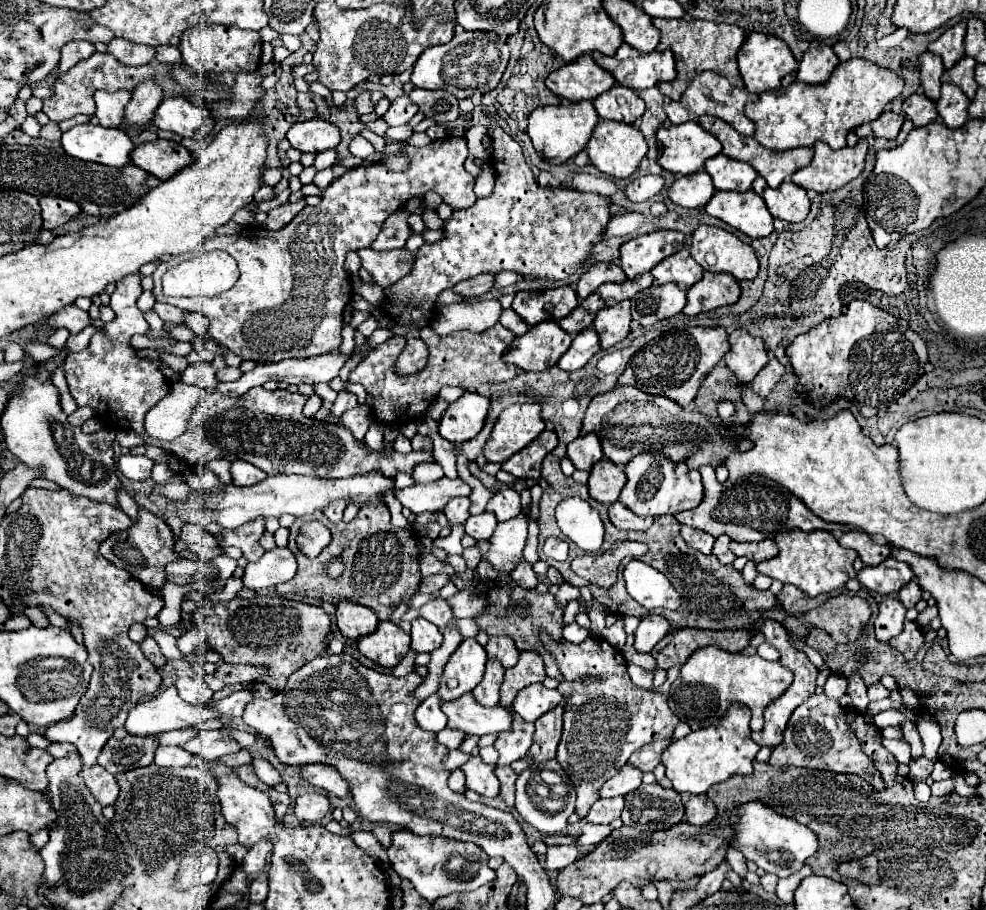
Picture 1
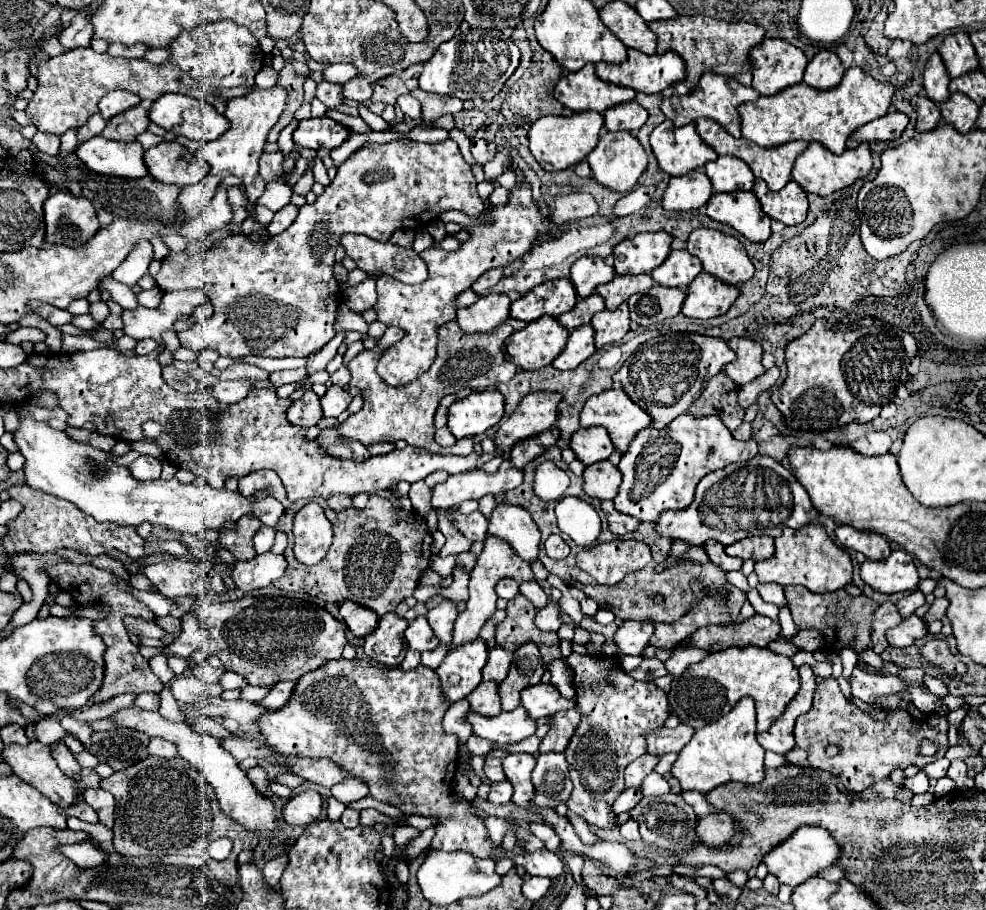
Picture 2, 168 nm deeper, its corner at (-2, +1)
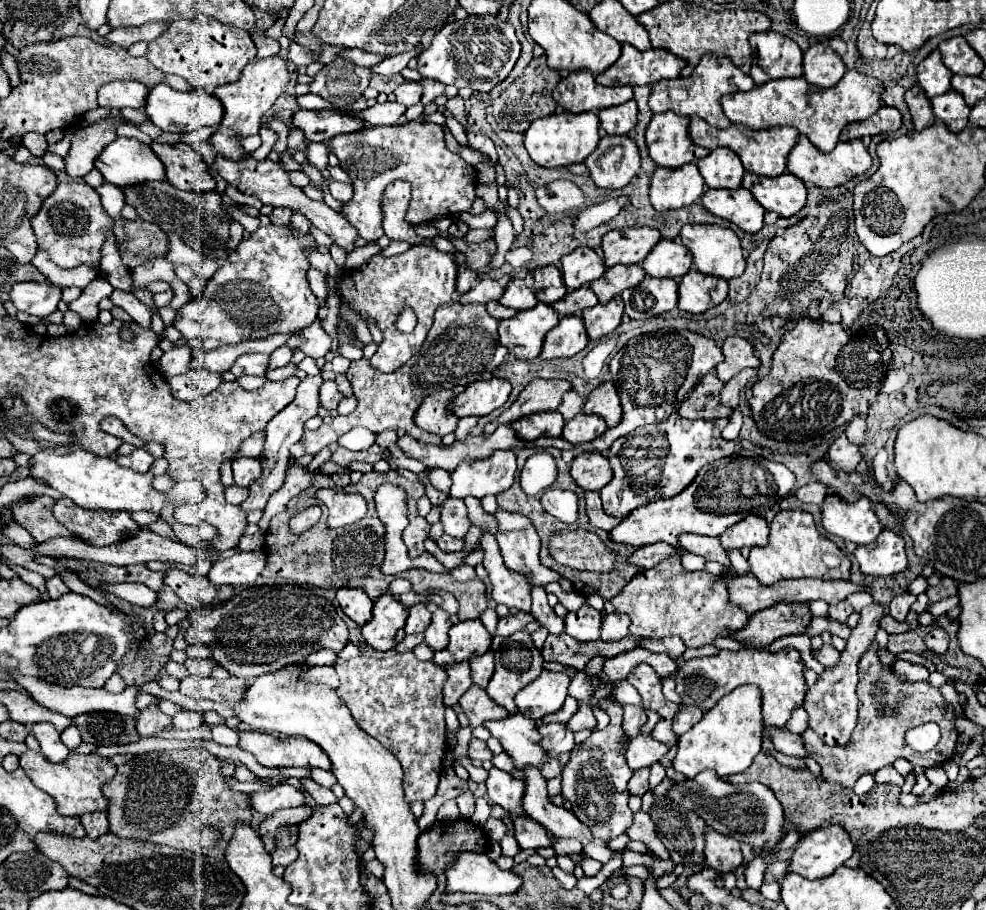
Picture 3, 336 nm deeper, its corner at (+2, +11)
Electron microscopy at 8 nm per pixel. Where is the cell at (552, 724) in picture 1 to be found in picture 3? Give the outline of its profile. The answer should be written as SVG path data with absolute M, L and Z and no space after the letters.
M578 701L578 711L576 711L576 715L566 723L566 727L576 733L576 731L582 731L582 729L594 729L594 725L596 725L596 719L594 719L594 715L592 715L590 705L586 705L584 701Z

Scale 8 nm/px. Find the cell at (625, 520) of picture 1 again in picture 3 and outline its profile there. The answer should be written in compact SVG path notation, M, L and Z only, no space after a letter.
M586 493L586 513L590 517L590 523L598 529L604 529L604 531L610 531L612 527L616 527L622 519L616 519L612 515L608 515L604 509L602 509L602 501L600 501L600 495L598 493Z

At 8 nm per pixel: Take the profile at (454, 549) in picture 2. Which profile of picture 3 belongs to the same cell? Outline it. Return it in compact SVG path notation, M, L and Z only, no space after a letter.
M446 533L438 539L438 547L442 551L462 551L462 545L464 545L464 539L454 539L454 537L448 537Z

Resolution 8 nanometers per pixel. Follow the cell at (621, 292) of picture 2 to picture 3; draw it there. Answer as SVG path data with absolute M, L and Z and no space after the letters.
M614 265L604 271L604 275L590 283L600 303L608 303L612 297L620 295L624 289L638 285L644 279L644 269L640 265Z

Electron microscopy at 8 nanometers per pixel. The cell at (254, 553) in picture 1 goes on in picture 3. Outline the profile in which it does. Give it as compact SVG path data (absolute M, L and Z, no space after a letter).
M316 375L316 377L306 377L300 385L298 385L298 391L296 391L296 397L290 405L286 405L286 409L282 409L278 415L272 417L272 421L266 425L266 443L264 443L264 453L266 453L266 459L262 461L264 465L264 477L260 481L256 481L256 485L252 485L250 489L250 497L240 505L244 513L250 513L254 509L260 509L264 511L268 499L272 493L276 493L284 481L284 475L286 475L286 465L288 465L288 457L290 457L290 447L300 441L300 437L304 435L304 423L316 415L316 409L320 407L318 403L318 389L322 385L322 377Z

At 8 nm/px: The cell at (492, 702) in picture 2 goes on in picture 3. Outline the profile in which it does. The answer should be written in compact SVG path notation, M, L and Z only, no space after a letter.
M472 685L460 697L460 707L466 713L466 717L470 719L470 727L478 727L490 719L504 719L508 715L508 711L496 705L480 685Z

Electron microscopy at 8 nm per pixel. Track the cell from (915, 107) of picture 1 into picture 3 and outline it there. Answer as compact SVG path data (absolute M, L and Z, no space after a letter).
M914 85L912 89L908 89L908 93L906 93L906 103L908 103L908 107L910 107L910 113L912 113L912 121L914 121L914 129L916 129L916 131L934 125L936 117L934 117L934 111L932 111L930 99L928 99L926 93L922 91L922 87Z

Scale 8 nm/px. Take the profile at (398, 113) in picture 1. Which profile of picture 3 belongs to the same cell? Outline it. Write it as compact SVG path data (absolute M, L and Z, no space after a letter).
M406 81L406 83L402 83L402 85L398 85L398 87L394 89L394 95L396 95L396 101L398 101L398 103L410 107L410 105L416 105L416 103L420 101L422 89L420 89L420 85L414 83L414 81Z

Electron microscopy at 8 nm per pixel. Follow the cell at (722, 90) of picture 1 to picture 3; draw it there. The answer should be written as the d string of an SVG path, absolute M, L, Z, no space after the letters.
M704 55L698 63L698 67L692 71L690 77L678 77L678 79L664 79L652 87L650 95L650 109L654 113L664 113L664 111L674 111L676 115L700 115L704 121L708 121L716 129L728 129L732 123L724 115L720 99L726 93L736 93L736 91L750 91L754 87L754 81L750 75L744 75L738 67L732 65L728 57L720 55Z

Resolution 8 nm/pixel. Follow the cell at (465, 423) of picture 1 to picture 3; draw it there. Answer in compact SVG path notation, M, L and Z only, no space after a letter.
M492 377L490 381L476 381L448 403L448 411L458 419L488 415L508 401L510 389L510 383L498 377Z

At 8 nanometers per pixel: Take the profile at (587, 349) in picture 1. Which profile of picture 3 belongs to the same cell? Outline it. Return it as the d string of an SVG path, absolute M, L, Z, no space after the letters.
M562 317L560 323L548 331L540 357L572 357L588 345L588 335L582 317Z

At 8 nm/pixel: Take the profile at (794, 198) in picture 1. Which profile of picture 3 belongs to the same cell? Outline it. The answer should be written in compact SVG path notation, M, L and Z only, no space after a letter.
M746 173L742 187L750 189L766 211L774 211L780 217L792 217L806 205L806 185L792 173L782 173L774 179Z

